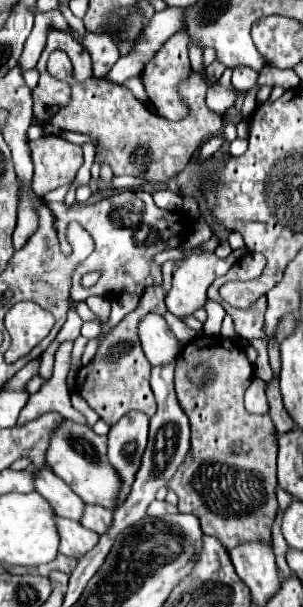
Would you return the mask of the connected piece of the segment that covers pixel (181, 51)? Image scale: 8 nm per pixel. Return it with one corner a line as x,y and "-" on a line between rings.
180,29
156,51
156,55
144,65
144,71
140,75
142,85
148,93
148,99
158,109
160,117
166,117
170,121
180,121
188,115
188,105
182,101
182,97
178,93
178,85
182,81
186,81
190,77
190,73
192,73
192,67
188,61
188,33
186,33
186,29

